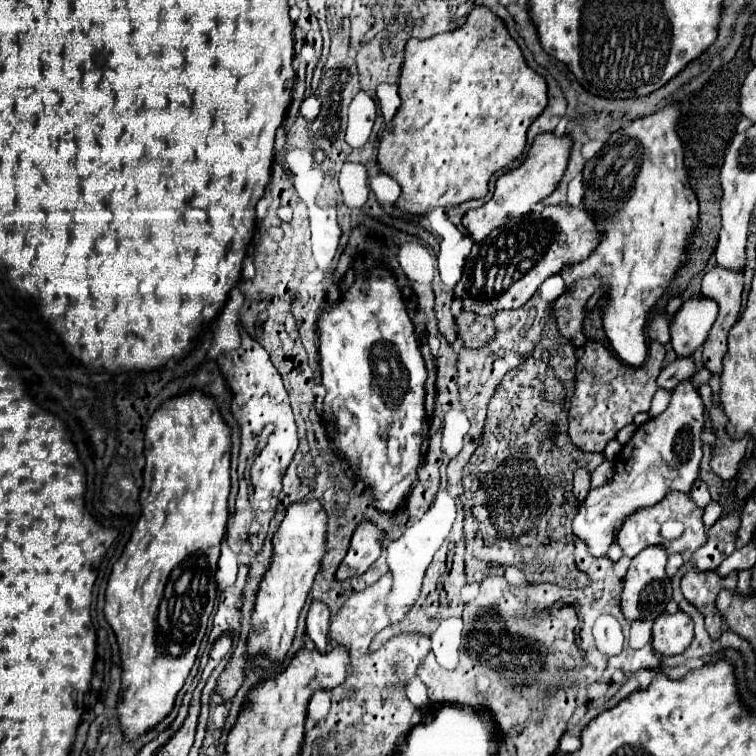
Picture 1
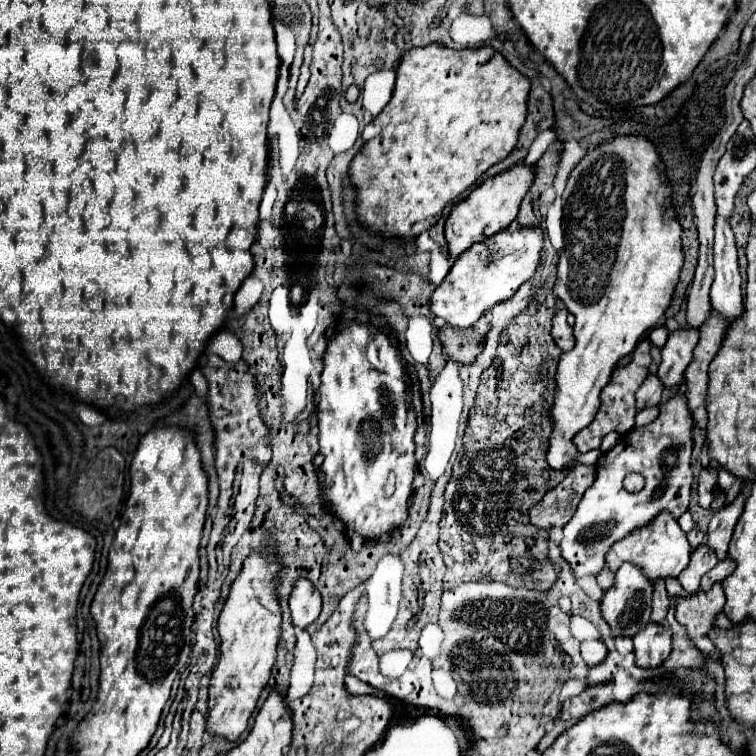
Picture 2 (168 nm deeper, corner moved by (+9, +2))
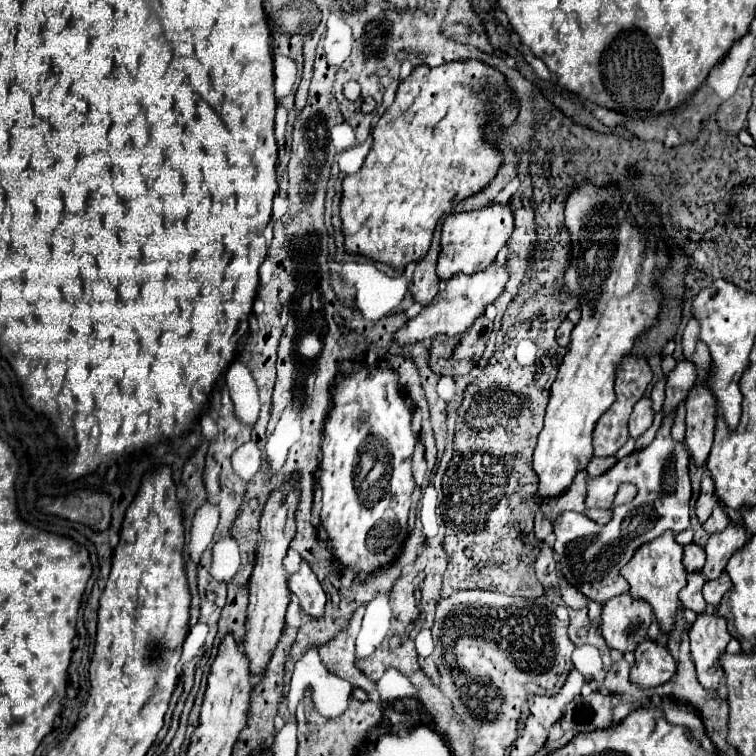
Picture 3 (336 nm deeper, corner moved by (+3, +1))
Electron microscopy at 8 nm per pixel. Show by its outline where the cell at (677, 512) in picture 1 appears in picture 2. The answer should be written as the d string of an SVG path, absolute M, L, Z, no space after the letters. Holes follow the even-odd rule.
M663 511L655 517L655 521L651 525L637 529L633 533L629 533L625 539L617 541L607 553L607 567L615 573L621 563L629 561L629 563L637 565L651 583L655 583L659 579L677 577L689 565L689 555L691 555L691 547L687 543L687 535L681 531L679 523L669 513Z

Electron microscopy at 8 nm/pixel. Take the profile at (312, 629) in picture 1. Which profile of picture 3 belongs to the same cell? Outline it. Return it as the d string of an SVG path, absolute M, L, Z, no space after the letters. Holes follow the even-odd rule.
M305 560L301 562L299 572L295 576L291 576L289 588L291 588L291 594L299 600L299 606L305 614L309 614L311 618L323 616L325 592L323 592L319 580L315 578L313 570L309 568L309 564Z

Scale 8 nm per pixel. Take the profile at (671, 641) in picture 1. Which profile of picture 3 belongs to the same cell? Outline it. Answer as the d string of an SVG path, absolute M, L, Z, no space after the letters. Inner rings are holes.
M645 638L635 650L635 664L631 666L631 680L643 688L659 686L675 674L677 662L667 646Z

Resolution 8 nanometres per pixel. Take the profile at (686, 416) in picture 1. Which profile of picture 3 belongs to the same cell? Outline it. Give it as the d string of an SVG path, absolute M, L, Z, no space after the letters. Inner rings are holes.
M669 412L663 422L661 428L657 430L655 440L643 448L643 450L635 450L633 454L625 456L623 460L619 460L611 470L607 470L605 474L591 478L589 480L589 488L587 488L587 508L601 508L601 510L613 510L613 518L599 526L595 520L587 518L581 512L565 512L563 516L557 518L555 522L555 544L553 550L559 558L559 564L563 568L563 574L567 578L567 582L571 586L575 586L579 592L583 592L587 598L597 600L601 604L605 604L609 598L613 598L615 594L623 594L627 590L627 584L623 582L619 570L623 564L627 564L631 560L631 554L643 546L645 542L651 542L653 538L661 536L665 530L673 530L675 534L685 530L689 526L689 502L691 502L691 480L689 480L689 452L685 448L683 442L673 440L671 436L671 426L675 422L675 414ZM621 482L633 482L639 490L637 498L629 504L623 506L613 506L613 498L617 494L617 488Z

